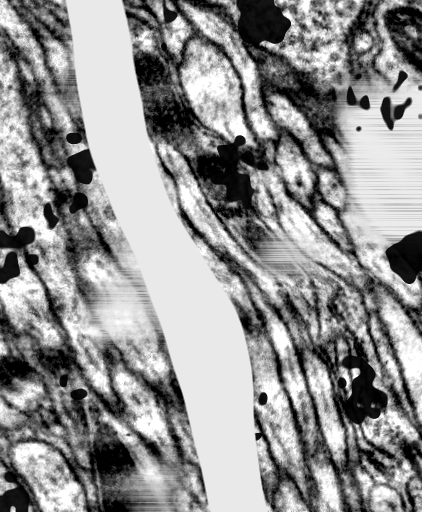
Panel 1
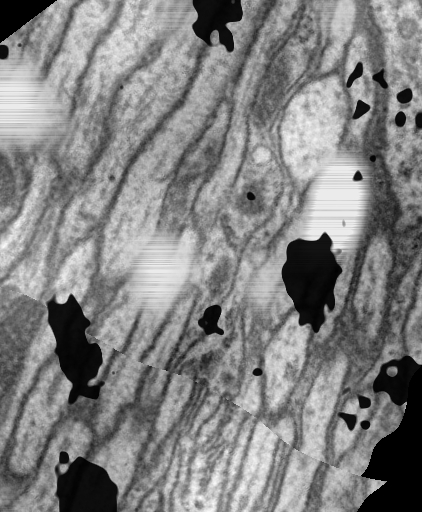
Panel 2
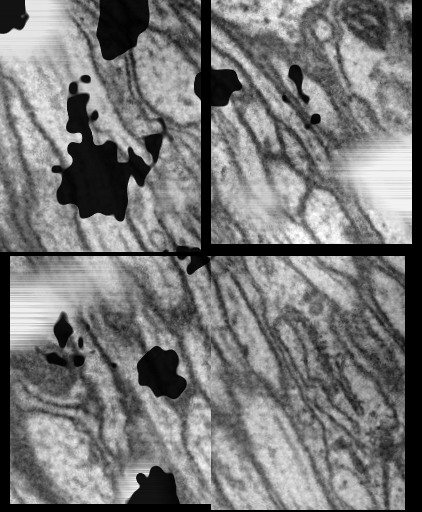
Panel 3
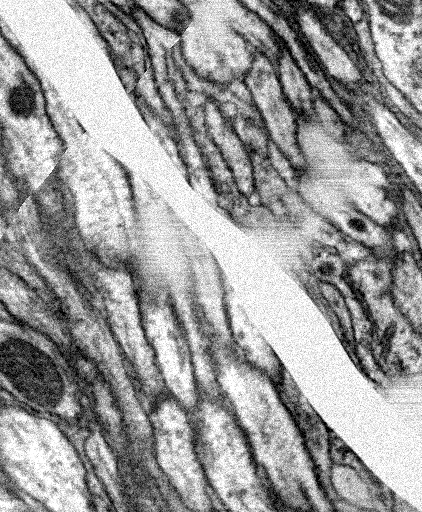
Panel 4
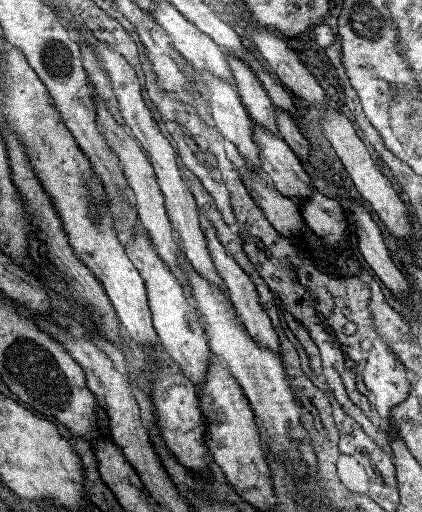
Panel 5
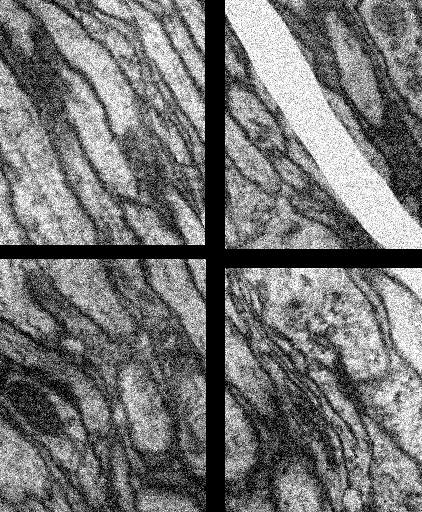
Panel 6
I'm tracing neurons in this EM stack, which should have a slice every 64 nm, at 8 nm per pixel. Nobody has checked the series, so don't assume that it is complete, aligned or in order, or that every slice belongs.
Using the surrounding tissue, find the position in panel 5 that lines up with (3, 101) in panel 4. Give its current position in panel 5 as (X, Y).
(39, 62)

